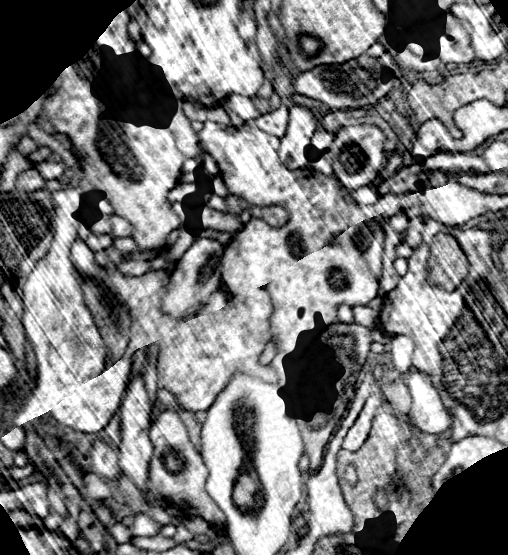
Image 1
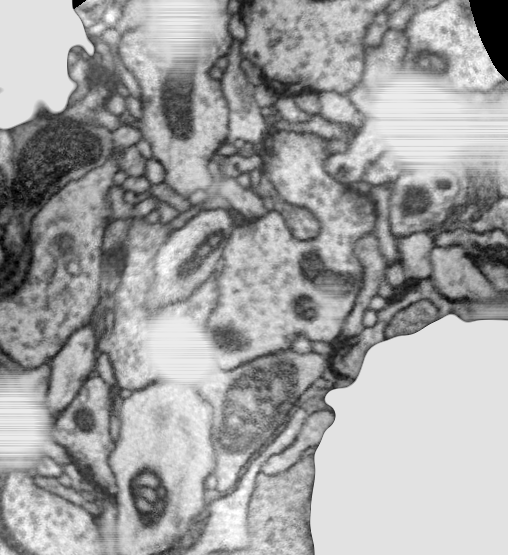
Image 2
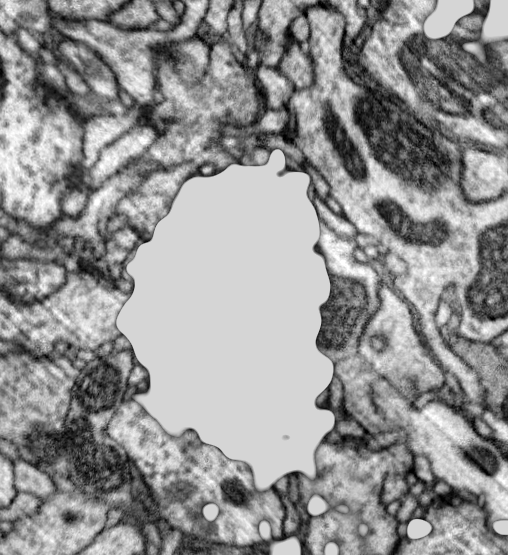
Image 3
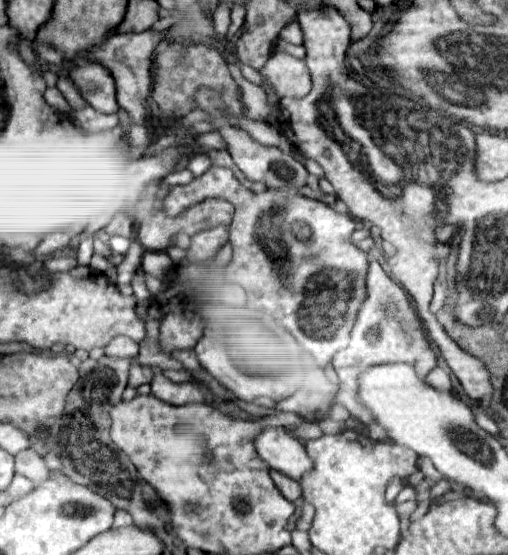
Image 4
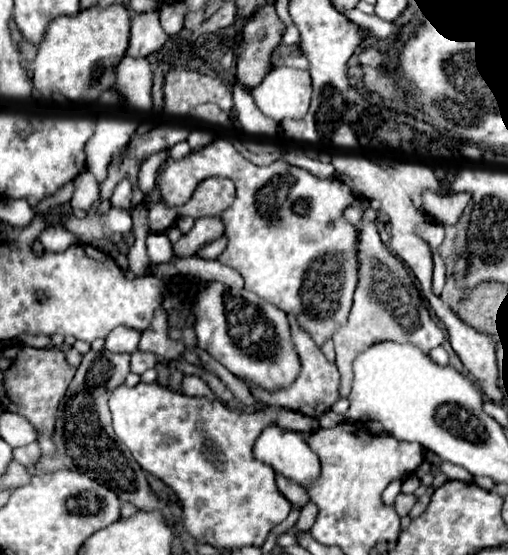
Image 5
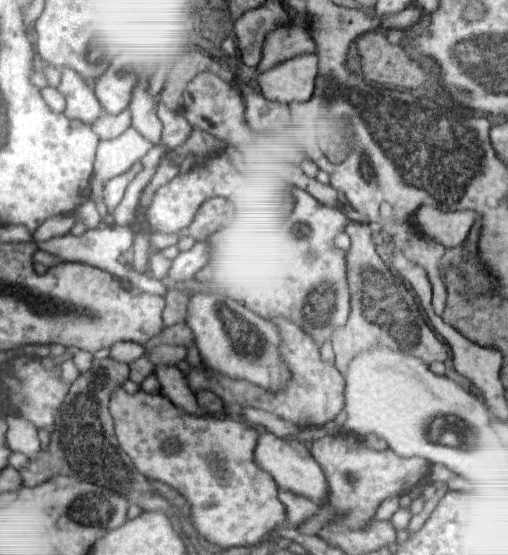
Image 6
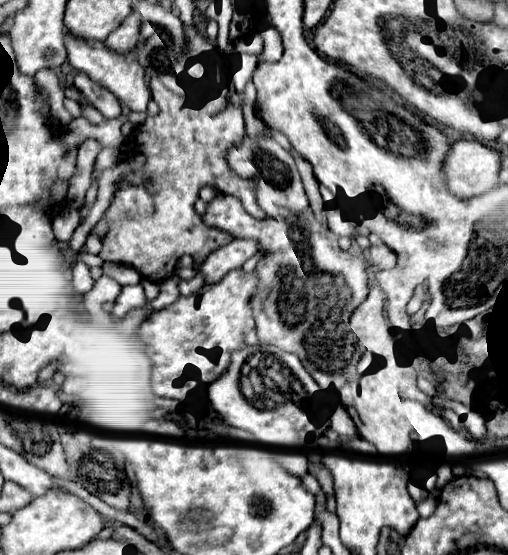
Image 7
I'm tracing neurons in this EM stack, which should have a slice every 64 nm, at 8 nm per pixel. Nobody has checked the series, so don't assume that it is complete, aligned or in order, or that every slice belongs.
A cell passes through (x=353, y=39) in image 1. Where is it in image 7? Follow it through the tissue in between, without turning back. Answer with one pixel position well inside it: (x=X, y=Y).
(x=98, y=6)

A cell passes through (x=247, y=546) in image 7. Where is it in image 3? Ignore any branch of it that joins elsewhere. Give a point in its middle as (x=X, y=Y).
(x=190, y=441)

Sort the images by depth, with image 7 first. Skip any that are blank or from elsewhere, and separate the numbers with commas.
7, 3, 4, 5, 6, 2, 1

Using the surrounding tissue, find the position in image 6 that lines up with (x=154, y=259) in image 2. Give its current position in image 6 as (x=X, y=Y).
(x=221, y=365)

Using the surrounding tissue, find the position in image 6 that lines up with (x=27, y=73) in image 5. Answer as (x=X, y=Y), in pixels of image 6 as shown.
(x=28, y=41)

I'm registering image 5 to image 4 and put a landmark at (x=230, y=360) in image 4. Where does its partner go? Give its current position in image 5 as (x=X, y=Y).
(x=230, y=347)

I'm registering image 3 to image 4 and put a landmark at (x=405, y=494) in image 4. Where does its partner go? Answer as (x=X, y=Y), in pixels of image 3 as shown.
(x=403, y=501)

